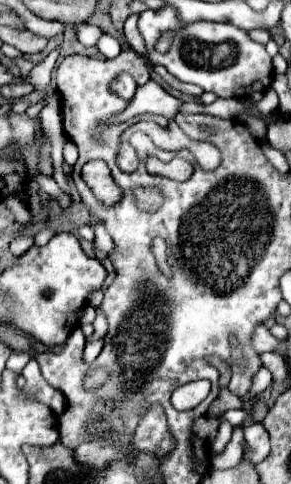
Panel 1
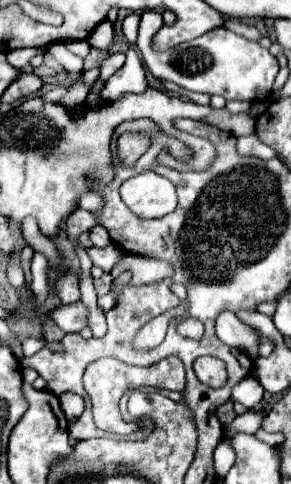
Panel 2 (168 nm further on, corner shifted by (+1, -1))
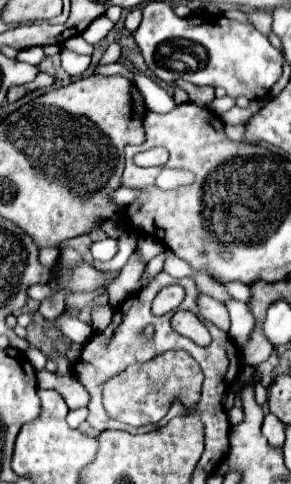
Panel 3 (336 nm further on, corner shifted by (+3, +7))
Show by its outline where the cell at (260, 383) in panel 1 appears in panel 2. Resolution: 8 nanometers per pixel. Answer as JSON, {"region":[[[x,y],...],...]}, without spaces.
{"region":[[[247,376],[233,388],[233,400],[241,402],[245,408],[255,408],[261,402],[263,392],[265,390],[259,384],[259,380],[253,380],[253,376]]]}

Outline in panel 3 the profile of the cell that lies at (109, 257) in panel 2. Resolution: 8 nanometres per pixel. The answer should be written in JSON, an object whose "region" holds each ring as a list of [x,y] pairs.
{"region":[[[105,238],[105,240],[101,240],[101,242],[95,242],[95,244],[91,246],[91,250],[93,250],[93,258],[95,258],[95,260],[99,260],[99,262],[109,262],[109,260],[117,254],[117,240]]]}

